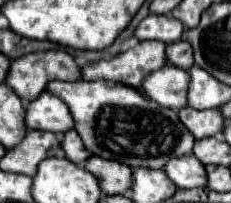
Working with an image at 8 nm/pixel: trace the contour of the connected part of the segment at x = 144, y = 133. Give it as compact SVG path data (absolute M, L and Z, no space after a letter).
M76 80L48 82L46 92L52 92L62 102L66 102L74 118L74 130L80 134L86 150L100 158L118 160L130 168L162 168L172 156L192 154L192 144L196 140L184 128L184 124L180 124L176 110L158 106L136 88L106 80Z

